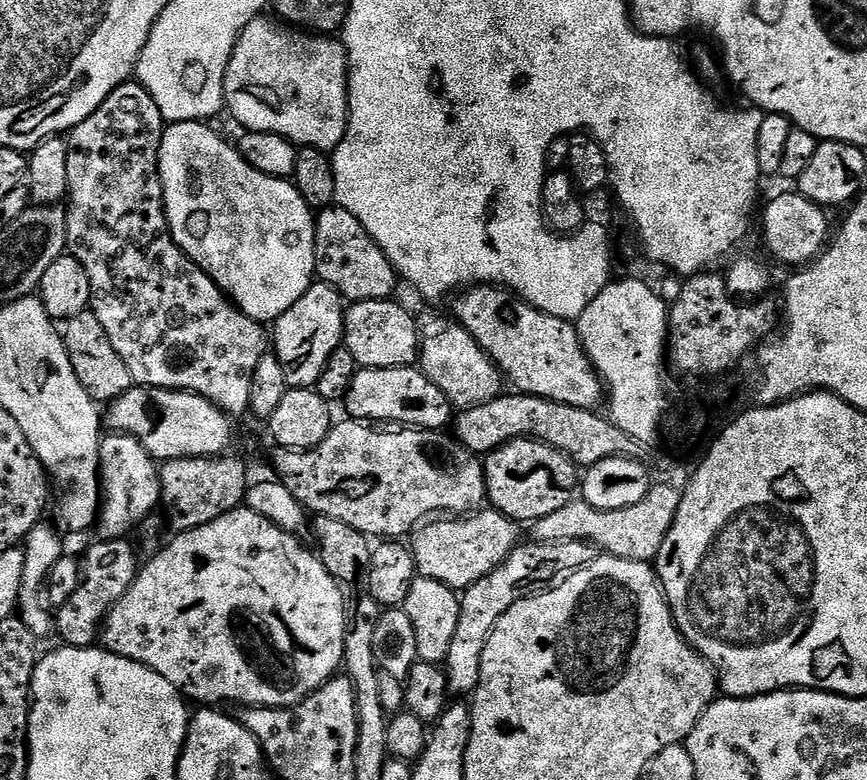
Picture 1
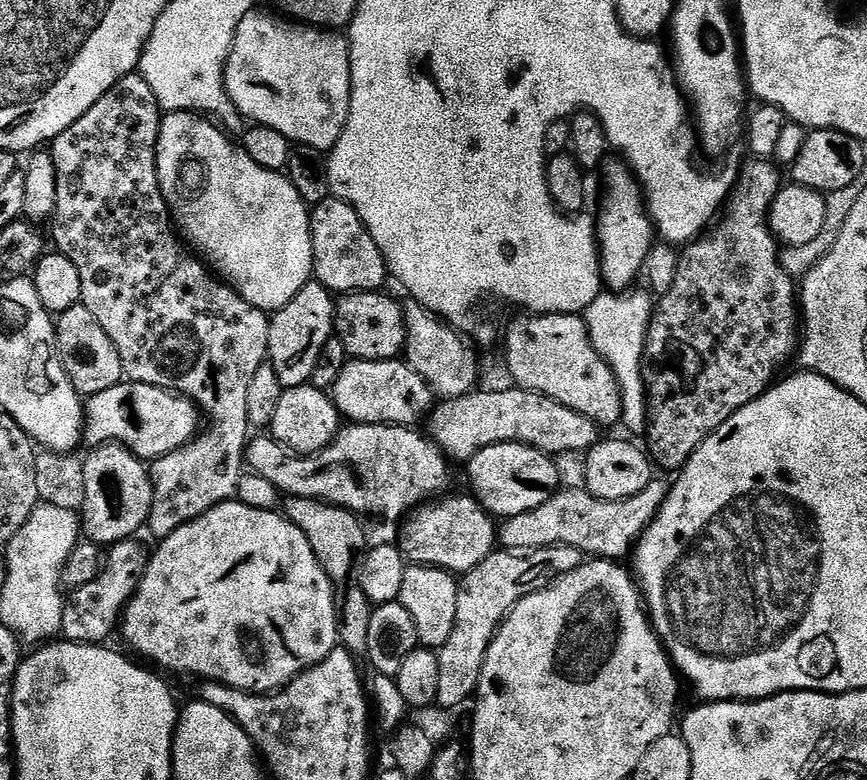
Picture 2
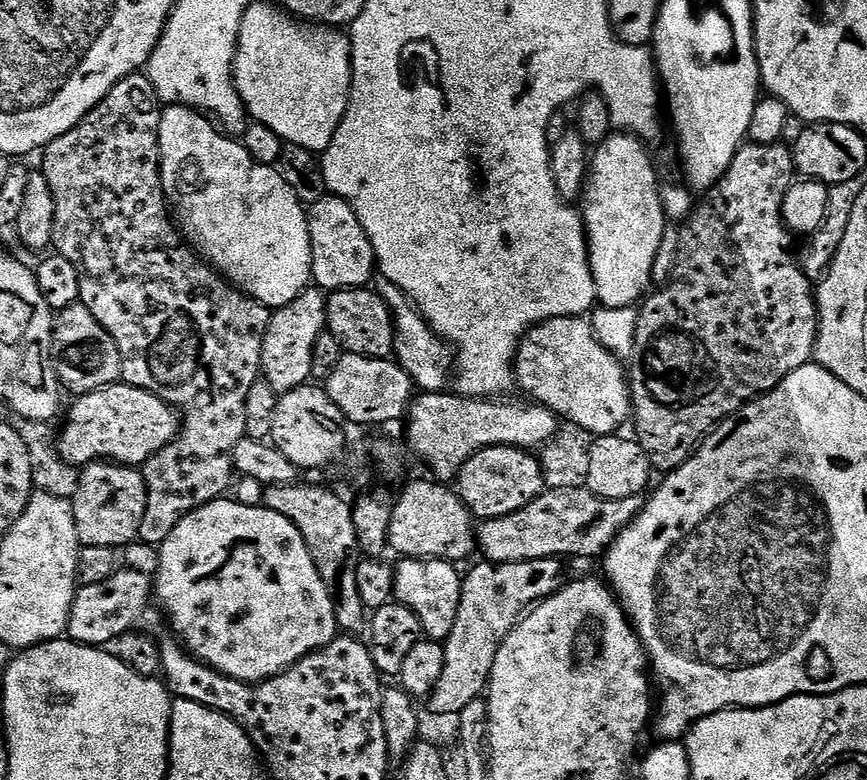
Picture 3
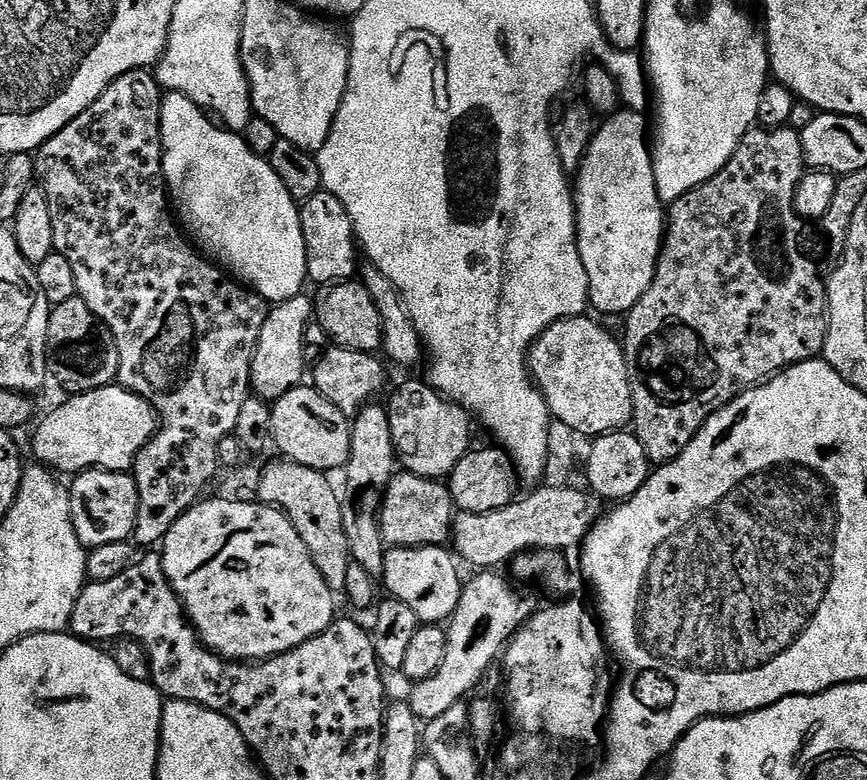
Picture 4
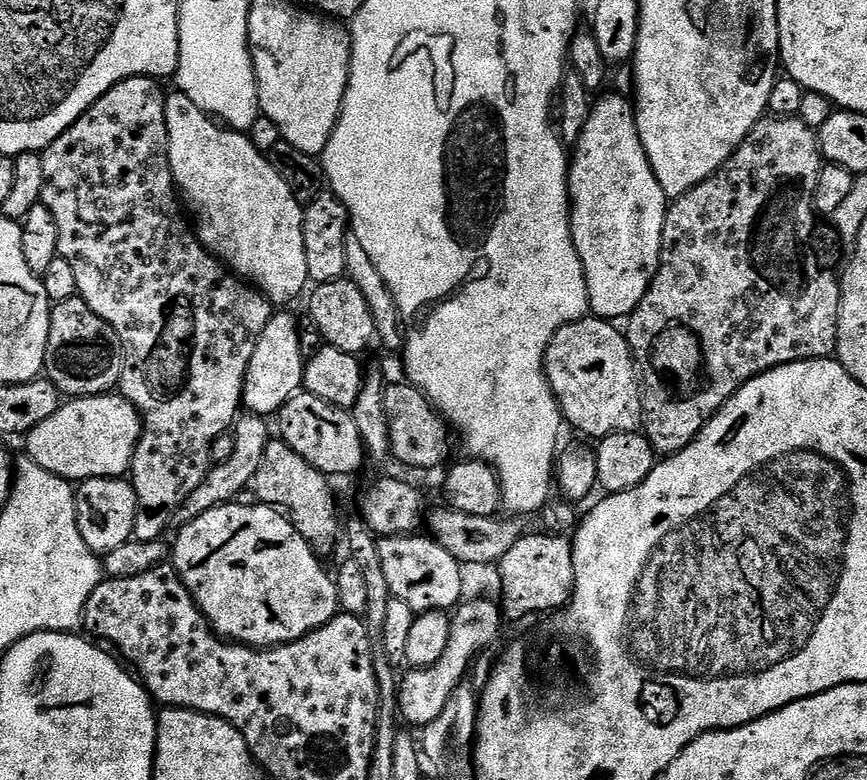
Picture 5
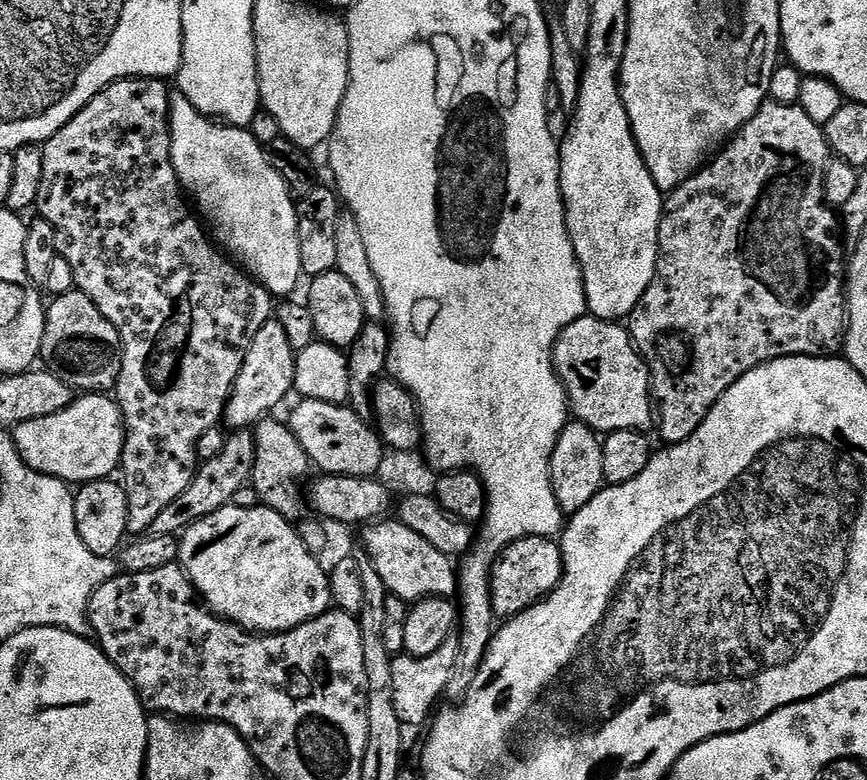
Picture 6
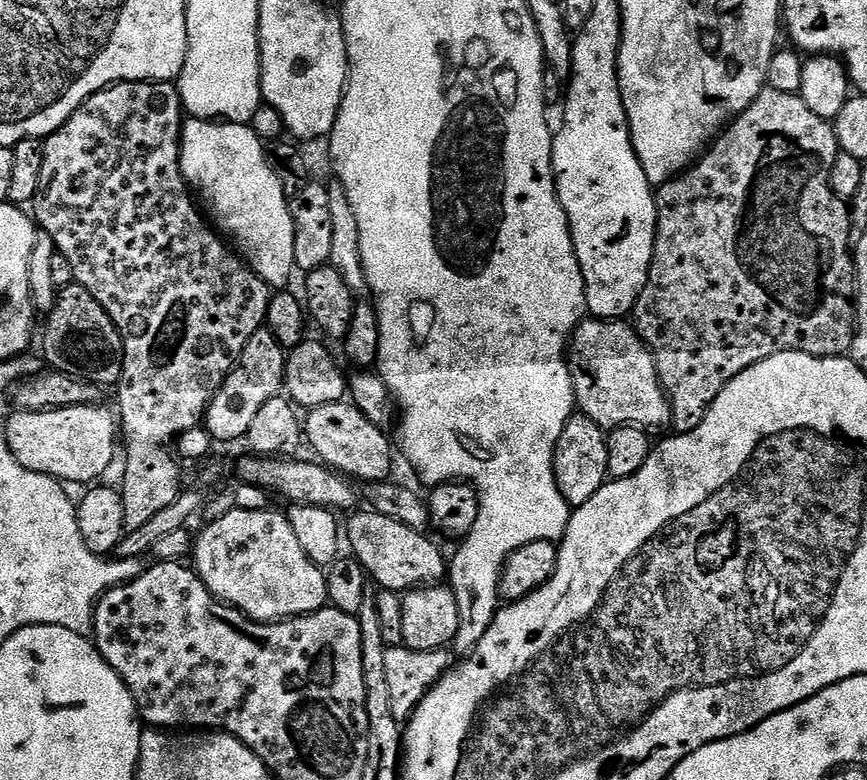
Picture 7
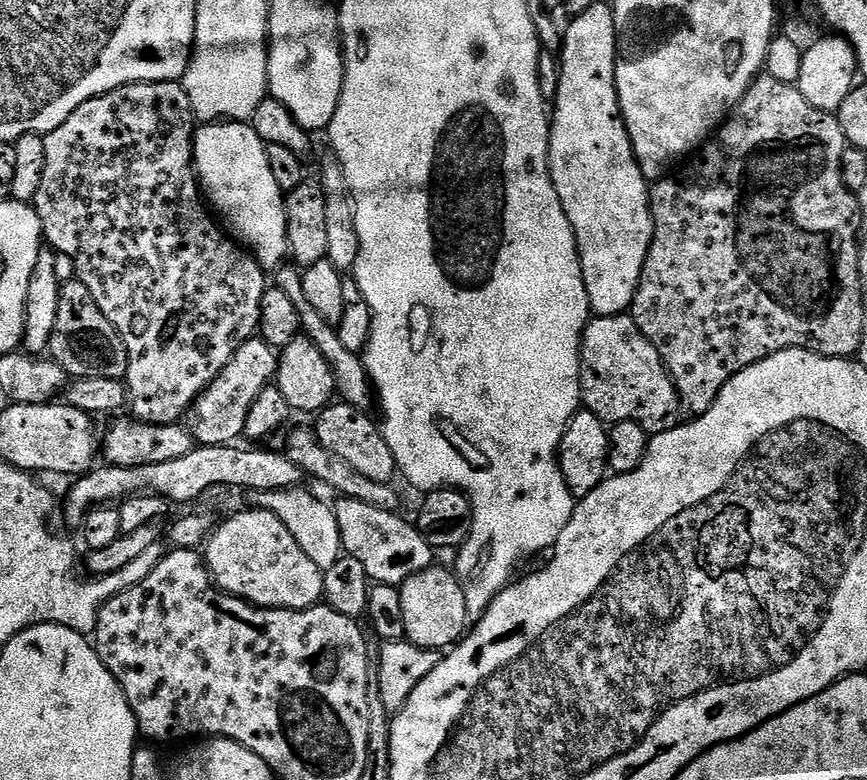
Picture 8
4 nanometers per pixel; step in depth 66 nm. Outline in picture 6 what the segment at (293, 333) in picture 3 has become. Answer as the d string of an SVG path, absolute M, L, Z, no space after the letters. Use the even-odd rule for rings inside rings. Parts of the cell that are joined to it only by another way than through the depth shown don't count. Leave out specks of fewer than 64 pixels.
M276 318L268 320L258 334L254 334L252 348L244 360L242 370L236 379L236 385L224 407L223 423L232 430L248 430L265 419L293 391L294 366L296 353L291 348L282 326Z

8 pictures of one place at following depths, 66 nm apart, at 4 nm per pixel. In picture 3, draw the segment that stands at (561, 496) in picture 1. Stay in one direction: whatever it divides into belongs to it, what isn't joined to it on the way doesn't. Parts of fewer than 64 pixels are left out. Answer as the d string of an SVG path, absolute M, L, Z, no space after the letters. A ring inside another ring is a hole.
M503 446L484 448L460 467L458 491L473 517L483 522L514 514L514 510L522 510L522 506L534 502L546 490L544 474L541 461L531 451Z

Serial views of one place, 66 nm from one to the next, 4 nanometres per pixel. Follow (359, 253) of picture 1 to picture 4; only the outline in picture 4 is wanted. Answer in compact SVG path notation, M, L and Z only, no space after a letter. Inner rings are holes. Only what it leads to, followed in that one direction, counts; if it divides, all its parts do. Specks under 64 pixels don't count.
M320 191L314 194L300 208L300 221L302 222L302 234L306 238L306 266L308 267L309 281L316 286L327 286L330 284L342 284L351 281L358 272L358 241L352 231L352 219L334 198L334 194Z

